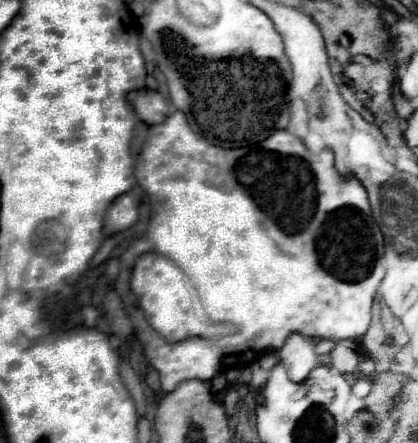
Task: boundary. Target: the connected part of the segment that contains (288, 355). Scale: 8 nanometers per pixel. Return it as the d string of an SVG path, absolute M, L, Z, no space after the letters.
M290 335L284 347L278 351L282 365L288 371L288 377L296 383L304 381L308 373L318 367L318 355L314 351L314 341L304 335Z

